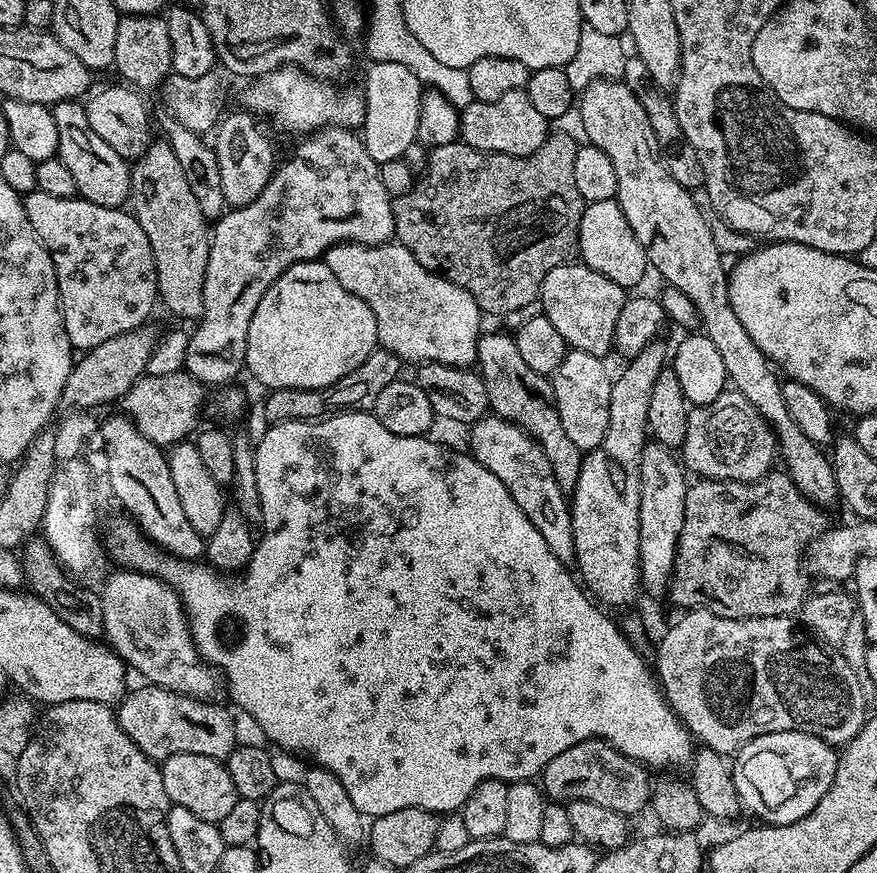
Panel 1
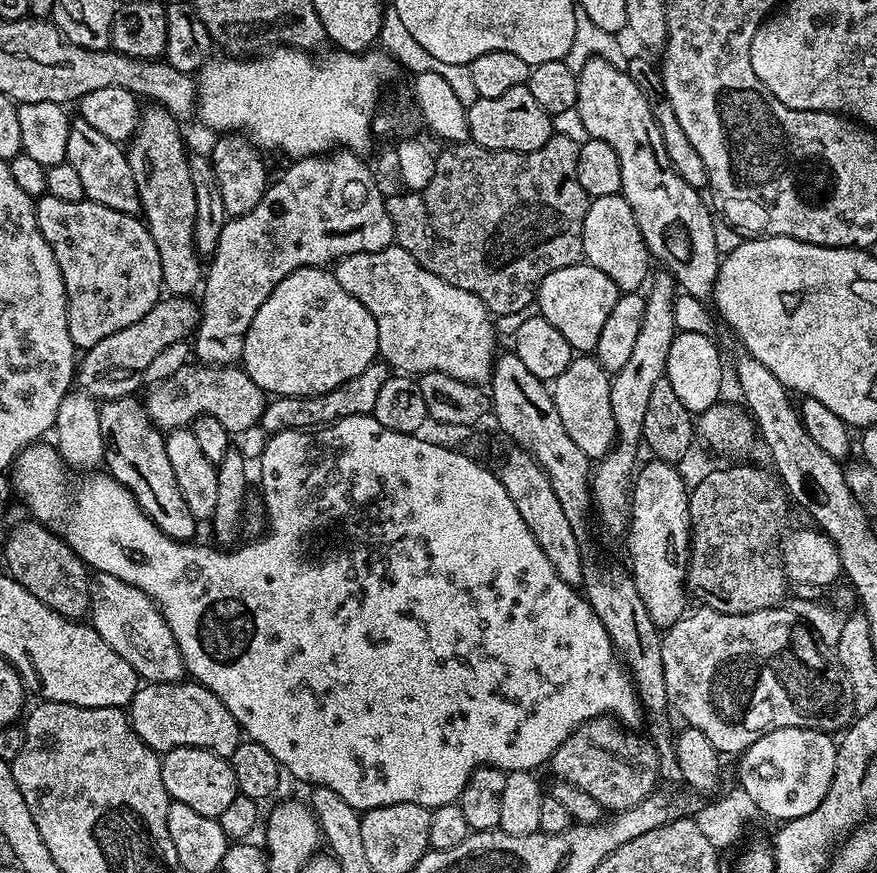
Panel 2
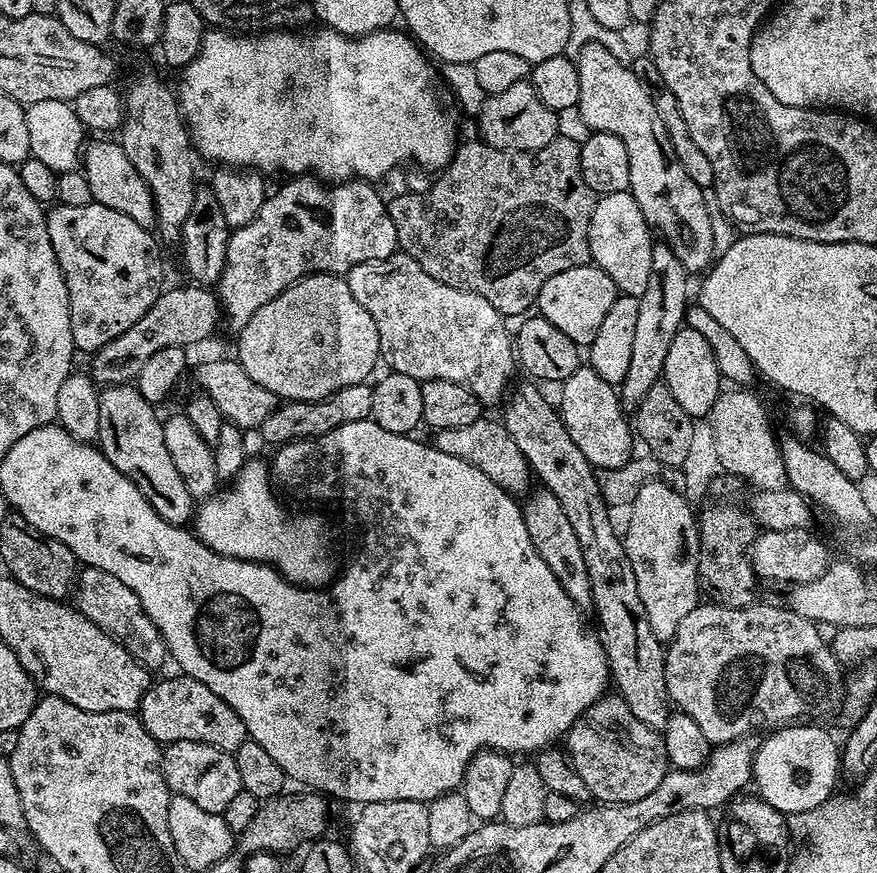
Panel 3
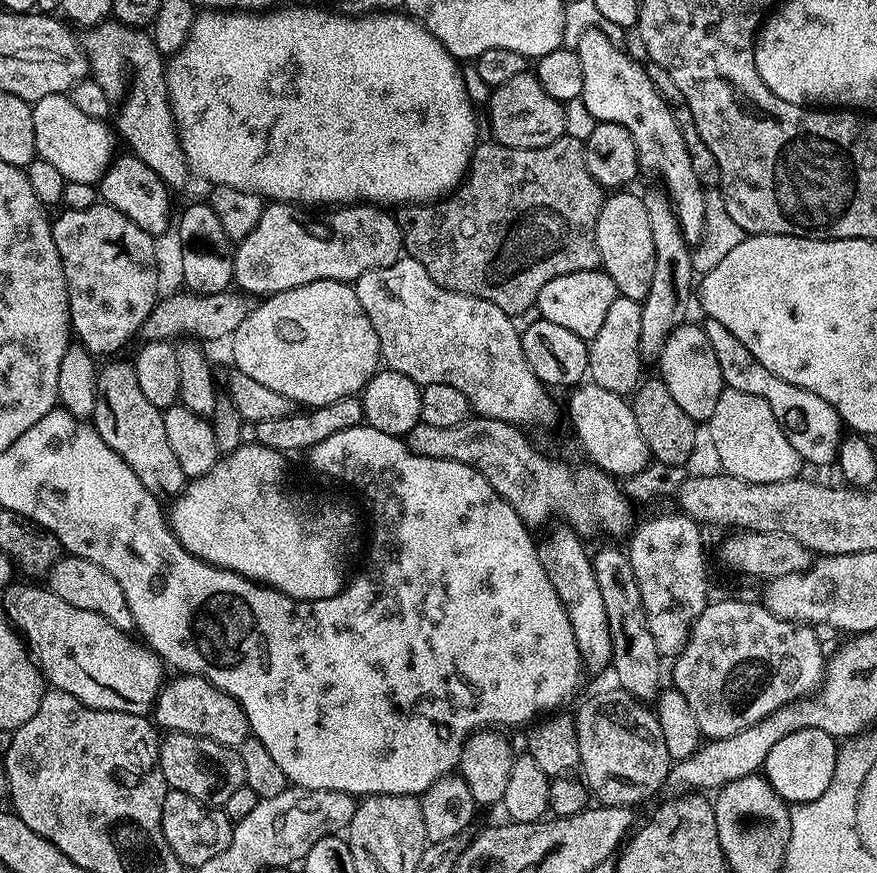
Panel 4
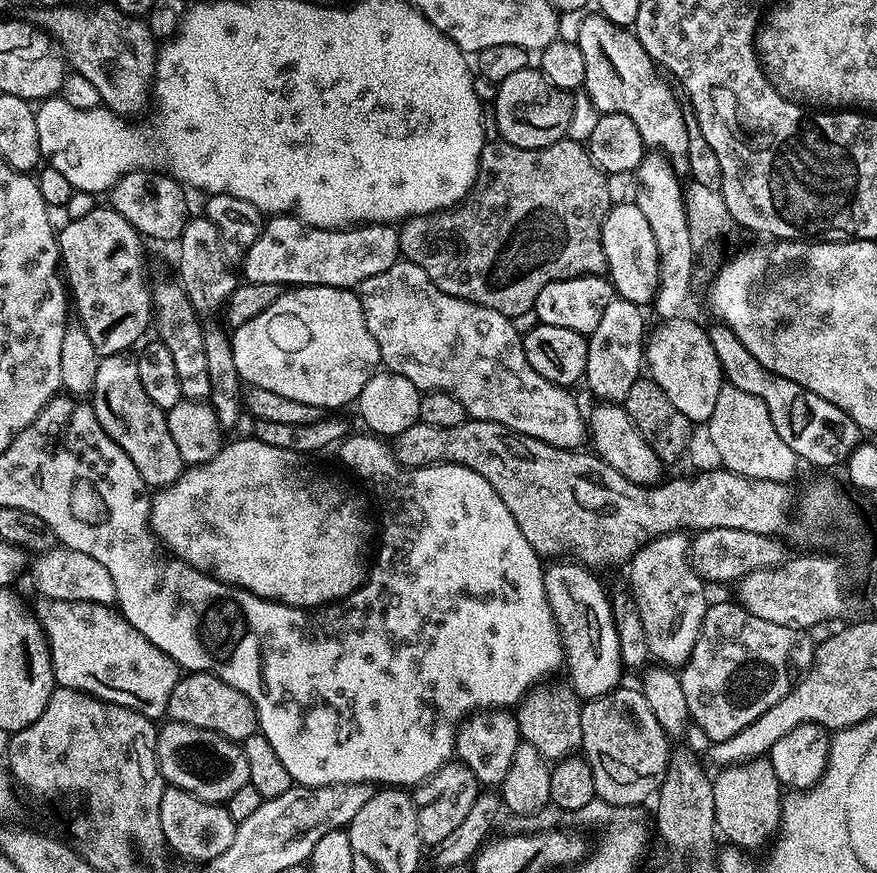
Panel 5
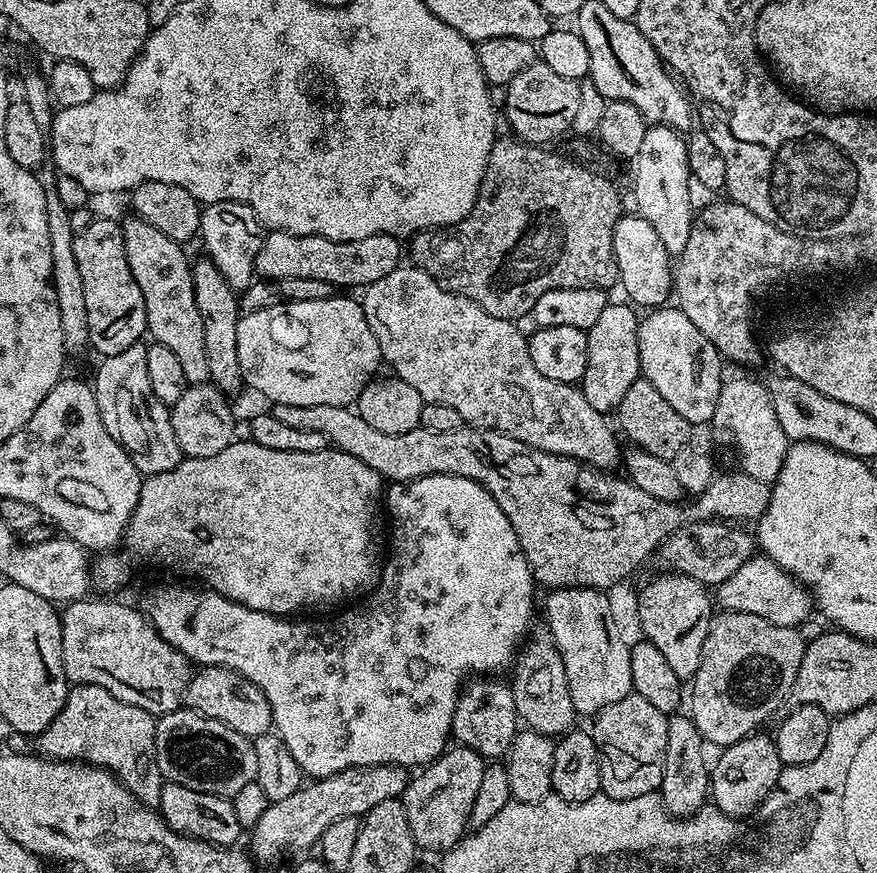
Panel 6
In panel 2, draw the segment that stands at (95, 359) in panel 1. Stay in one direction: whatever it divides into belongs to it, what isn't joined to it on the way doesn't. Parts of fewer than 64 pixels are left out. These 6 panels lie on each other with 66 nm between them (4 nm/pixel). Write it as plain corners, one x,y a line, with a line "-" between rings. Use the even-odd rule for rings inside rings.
165,297
150,311
147,311
138,322
134,322
133,326
110,334
110,337
104,338
102,342
87,349
79,361
76,372
81,389
97,400
133,395
134,390
138,386
141,387
143,374
151,359
160,354
166,346
173,345
174,336
180,336
184,332
184,328
188,328
188,324
192,324
192,320
188,322
184,318
184,310
188,310
184,306
184,297
-
180,312
182,312
182,318
178,316
178,320
174,320
172,314
180,314

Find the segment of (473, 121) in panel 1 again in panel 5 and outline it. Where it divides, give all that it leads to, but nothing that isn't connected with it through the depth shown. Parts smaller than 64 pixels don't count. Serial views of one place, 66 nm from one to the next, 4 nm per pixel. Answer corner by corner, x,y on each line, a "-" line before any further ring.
529,66
510,74
496,86
496,128
499,139
519,148
545,148
569,135
576,104
567,88
554,86
540,73
539,67

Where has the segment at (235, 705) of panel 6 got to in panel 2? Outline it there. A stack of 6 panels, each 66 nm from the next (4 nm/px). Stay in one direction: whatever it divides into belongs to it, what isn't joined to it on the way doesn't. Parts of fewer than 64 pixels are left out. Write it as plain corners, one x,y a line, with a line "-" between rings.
148,682
137,687
130,705
132,729
158,754
171,748
205,748
219,756
232,757
242,739
240,723
211,690
197,682
184,683

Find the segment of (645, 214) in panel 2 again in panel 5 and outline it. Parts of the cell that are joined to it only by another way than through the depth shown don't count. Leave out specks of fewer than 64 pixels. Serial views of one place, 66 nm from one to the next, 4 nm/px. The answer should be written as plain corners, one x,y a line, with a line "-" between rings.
586,14
582,18
582,26
578,26
576,45
582,50
582,59
586,62
586,78
583,91
588,92
597,113
618,112
626,114
633,119
634,126
642,134
645,145
649,149
665,153
672,161
672,168
678,174
687,173
688,170
688,139
686,138
686,122
684,121
684,108
676,101
672,88
663,80
665,77
658,71
655,60
646,54
642,42
638,42
635,31
620,28
610,22
605,16
599,14

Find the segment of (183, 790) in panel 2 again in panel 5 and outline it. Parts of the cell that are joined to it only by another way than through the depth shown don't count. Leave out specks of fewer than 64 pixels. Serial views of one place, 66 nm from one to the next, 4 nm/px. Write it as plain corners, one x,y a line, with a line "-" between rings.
177,720
161,723
156,734
156,757
160,773
171,787
186,790
206,802
224,804
249,784
250,766
243,747
214,730
202,730

